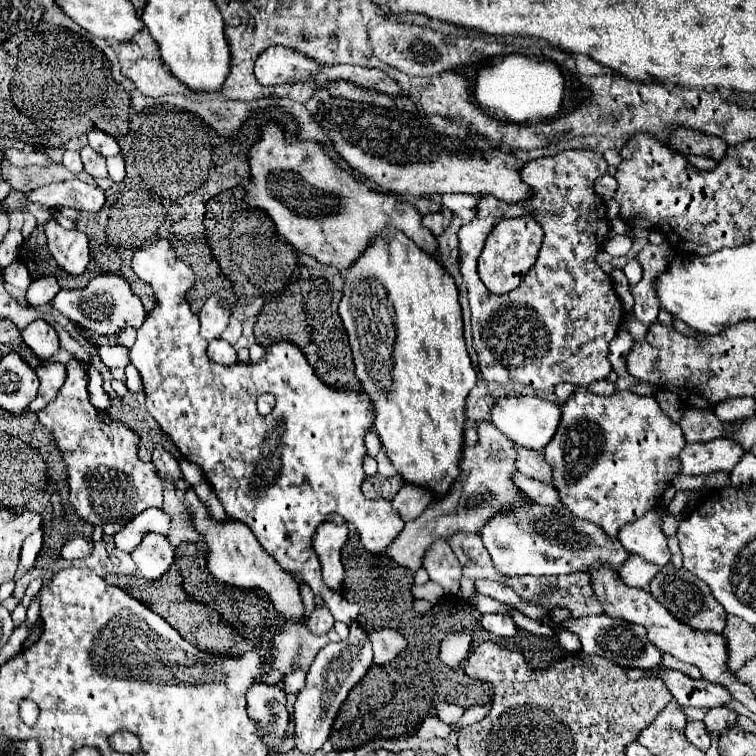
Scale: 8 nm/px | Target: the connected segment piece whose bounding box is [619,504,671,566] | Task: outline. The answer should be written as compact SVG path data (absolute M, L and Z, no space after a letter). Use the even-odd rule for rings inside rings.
M659 504L645 516L629 522L619 530L619 540L629 552L639 554L641 558L657 566L665 566L671 558L668 539L661 528L663 509L665 506Z

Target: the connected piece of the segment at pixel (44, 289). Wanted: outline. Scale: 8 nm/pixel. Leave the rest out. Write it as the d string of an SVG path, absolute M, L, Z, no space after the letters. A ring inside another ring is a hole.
M43 276L31 282L31 286L27 288L27 302L29 306L41 306L41 304L49 304L57 292L59 292L59 284L55 280L55 276Z

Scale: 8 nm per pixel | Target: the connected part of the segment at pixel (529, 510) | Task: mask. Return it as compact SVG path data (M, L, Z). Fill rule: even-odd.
M525 500L523 506L515 506L495 514L481 530L479 536L493 558L495 568L507 576L545 576L545 574L575 574L589 572L601 566L609 566L619 572L621 564L631 556L619 540L609 538L593 522L575 518L567 506L553 508L541 506L533 500ZM539 522L539 532L535 530Z

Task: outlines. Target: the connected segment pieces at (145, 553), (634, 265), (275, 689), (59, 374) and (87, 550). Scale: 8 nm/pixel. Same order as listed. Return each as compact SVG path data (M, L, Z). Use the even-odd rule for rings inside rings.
M151 532L133 550L133 560L139 568L139 576L145 580L161 578L173 564L175 550L163 534Z
M637 260L627 262L627 266L623 268L623 272L625 272L629 284L637 284L641 280L641 276L643 276L643 268L641 268L641 264Z
M255 682L255 686L251 686L247 690L247 712L251 714L251 718L255 718L255 722L259 722L259 734L263 734L263 738L267 738L267 746L271 746L271 752L273 752L273 746L277 746L279 742L285 740L285 730L287 730L287 724L289 724L289 712L285 708L285 692L283 692L283 688L279 684L267 686L267 684Z
M49 362L47 366L39 366L35 372L37 372L37 376L39 376L41 386L39 386L37 398L29 404L29 408L31 408L33 412L39 412L41 408L45 408L45 406L57 396L59 388L61 388L63 382L65 382L65 374L67 374L67 372L65 372L65 366L59 364L59 362Z
M75 538L73 542L67 542L61 548L61 558L63 560L79 560L79 558L87 558L91 556L93 550L93 542L87 542L83 538Z

